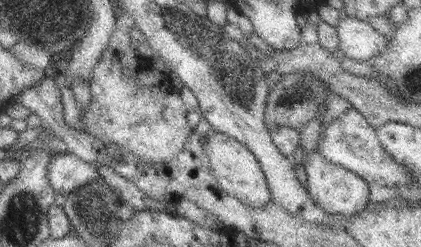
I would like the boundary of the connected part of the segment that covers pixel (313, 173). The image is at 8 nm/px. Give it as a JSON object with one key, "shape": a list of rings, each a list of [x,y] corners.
{"shape":[[[316,149],[308,155],[304,155],[302,161],[305,162],[304,169],[306,170],[308,193],[318,207],[322,207],[324,211],[328,211],[328,213],[335,216],[341,214],[352,216],[367,208],[370,189],[365,179],[352,173],[352,171],[348,171],[345,167],[332,163]]]}

